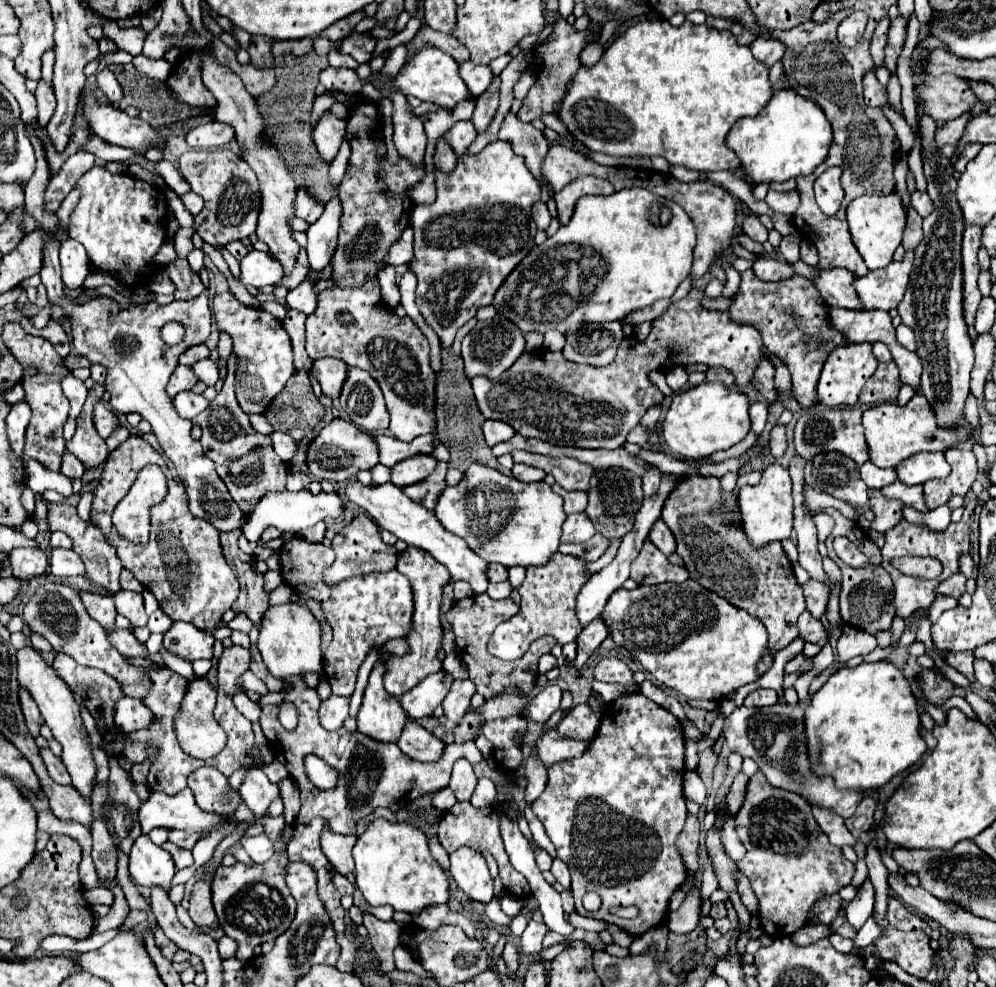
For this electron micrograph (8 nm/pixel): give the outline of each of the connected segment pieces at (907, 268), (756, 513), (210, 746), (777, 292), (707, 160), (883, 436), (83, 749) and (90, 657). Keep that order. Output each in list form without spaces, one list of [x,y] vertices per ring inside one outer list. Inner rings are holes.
[[[907,251],[903,261],[891,261],[887,267],[869,271],[863,277],[857,277],[853,287],[859,295],[865,309],[889,311],[897,307],[905,295],[909,275],[913,269],[915,253]]]
[[[769,465],[763,469],[763,477],[757,485],[745,485],[737,491],[737,505],[741,513],[741,527],[747,533],[751,547],[761,549],[773,541],[785,541],[793,529],[793,499],[791,499],[791,477],[781,465]]]
[[[195,679],[193,683],[189,683],[187,695],[181,703],[181,713],[175,719],[175,731],[177,731],[177,739],[181,749],[197,759],[209,759],[213,755],[217,755],[223,747],[225,747],[225,731],[215,723],[213,719],[213,707],[215,707],[215,697],[217,697],[217,689],[213,687],[211,681],[207,679]]]
[[[747,269],[741,273],[741,285],[737,299],[729,309],[729,317],[735,323],[753,325],[761,331],[765,347],[787,365],[793,377],[795,399],[803,407],[815,405],[815,387],[821,367],[831,349],[847,341],[839,331],[827,325],[827,305],[819,297],[813,283],[801,275],[793,275],[791,279],[783,279],[773,285],[757,279],[753,269]],[[789,315],[793,315],[793,319]]]
[[[645,19],[617,35],[593,67],[579,67],[565,87],[557,117],[591,151],[615,157],[663,157],[671,165],[699,171],[731,171],[739,167],[739,159],[725,145],[727,131],[737,119],[757,115],[771,99],[773,89],[767,75],[769,69],[755,61],[749,47],[737,45],[729,31],[691,25],[689,21],[673,27],[667,19]]]
[[[917,393],[907,405],[899,407],[897,403],[881,403],[863,411],[863,433],[869,447],[869,461],[877,467],[895,467],[903,459],[921,453],[921,451],[945,451],[949,445],[965,441],[973,435],[969,423],[963,419],[957,431],[947,431],[937,427],[935,415],[927,399]]]
[[[25,645],[23,649],[17,649],[17,681],[23,689],[27,689],[29,695],[33,695],[41,717],[45,719],[45,725],[53,731],[53,737],[63,745],[63,763],[73,779],[75,789],[89,797],[91,785],[95,779],[95,763],[91,757],[91,743],[83,729],[81,717],[79,717],[79,705],[75,703],[75,697],[67,683],[49,667],[49,663],[43,659],[39,651],[35,651],[31,645]]]
[[[61,583],[41,585],[35,591],[35,595],[27,601],[23,609],[23,621],[27,623],[29,631],[43,635],[57,653],[65,653],[73,657],[79,665],[97,667],[105,671],[107,675],[111,675],[113,679],[117,679],[125,695],[143,699],[143,695],[151,691],[151,679],[147,679],[147,673],[143,671],[143,667],[131,665],[119,651],[115,651],[115,647],[111,647],[107,639],[107,631],[99,623],[95,623],[95,619],[87,615],[77,589],[61,585]]]

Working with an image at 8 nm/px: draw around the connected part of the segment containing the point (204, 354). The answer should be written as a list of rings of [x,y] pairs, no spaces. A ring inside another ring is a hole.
[[[195,345],[195,347],[189,347],[181,357],[178,359],[179,365],[192,366],[195,361],[201,361],[201,359],[207,359],[209,357],[209,349],[207,345]]]

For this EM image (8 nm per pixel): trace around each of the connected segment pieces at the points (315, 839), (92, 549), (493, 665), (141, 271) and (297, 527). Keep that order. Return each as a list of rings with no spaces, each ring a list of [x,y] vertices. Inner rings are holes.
[[[287,677],[285,683],[291,683],[293,689],[289,691],[289,695],[283,699],[285,703],[293,703],[299,715],[299,723],[297,729],[287,731],[281,723],[279,723],[279,705],[265,705],[263,707],[263,715],[261,715],[261,727],[263,733],[267,737],[267,745],[271,741],[273,747],[273,755],[277,761],[283,761],[283,765],[287,767],[289,775],[297,781],[299,791],[301,791],[301,811],[295,819],[295,833],[293,839],[287,845],[287,855],[291,861],[303,861],[309,863],[317,875],[317,891],[319,891],[319,899],[325,905],[325,911],[329,913],[335,933],[337,933],[337,941],[341,943],[341,959],[337,961],[337,969],[339,971],[353,971],[353,961],[355,961],[355,947],[349,943],[349,939],[345,937],[345,909],[341,907],[339,899],[339,891],[333,887],[331,883],[331,875],[335,873],[331,863],[327,861],[323,849],[321,849],[321,833],[323,827],[329,825],[333,833],[343,833],[343,835],[355,835],[355,823],[363,817],[367,817],[375,807],[389,807],[395,809],[397,803],[401,799],[407,797],[409,791],[415,789],[415,797],[421,797],[425,793],[431,791],[439,791],[443,787],[447,787],[449,783],[449,775],[451,775],[451,767],[453,763],[463,757],[469,763],[477,763],[481,761],[481,753],[475,747],[475,741],[471,743],[451,743],[445,747],[443,757],[437,763],[419,763],[407,755],[403,755],[403,751],[395,745],[395,743],[387,743],[381,745],[377,741],[367,739],[365,735],[361,735],[359,731],[325,731],[319,725],[319,717],[317,717],[317,709],[321,705],[317,691],[309,689],[303,681],[303,677]],[[305,755],[317,755],[319,759],[323,759],[327,765],[335,767],[339,771],[339,785],[335,787],[335,791],[319,791],[315,789],[309,779],[305,777],[301,763]]]
[[[47,503],[47,527],[49,531],[63,531],[65,535],[69,535],[69,539],[73,541],[73,551],[83,559],[85,563],[85,577],[89,581],[93,581],[95,585],[107,589],[109,593],[117,593],[121,589],[119,585],[119,573],[123,569],[121,559],[115,555],[115,547],[111,547],[111,543],[107,543],[107,539],[103,539],[103,531],[99,531],[99,527],[95,527],[91,521],[83,521],[77,515],[77,509],[63,503]]]
[[[487,593],[473,595],[469,599],[459,599],[455,605],[445,613],[445,619],[453,625],[455,631],[455,643],[457,643],[457,655],[467,665],[467,671],[471,673],[471,681],[477,687],[477,693],[481,693],[485,699],[491,699],[491,695],[503,695],[503,689],[515,687],[521,695],[529,695],[533,691],[533,681],[537,677],[537,661],[541,655],[549,653],[555,645],[555,639],[551,636],[541,637],[533,642],[529,651],[519,661],[501,661],[493,657],[487,651],[487,643],[491,639],[493,627],[497,627],[501,621],[513,617],[519,611],[519,605],[513,599],[491,599]]]
[[[101,165],[87,171],[77,187],[83,191],[79,205],[71,213],[71,237],[79,241],[93,263],[93,269],[111,273],[125,285],[137,285],[151,277],[153,255],[165,239],[167,201],[163,193],[147,181],[131,175],[111,175]]]
[[[301,489],[297,493],[291,491],[283,491],[283,493],[267,493],[263,499],[259,499],[259,503],[253,507],[251,515],[247,515],[247,521],[243,525],[243,535],[247,537],[247,541],[257,543],[261,533],[267,527],[275,527],[281,533],[285,531],[293,531],[299,533],[311,525],[315,525],[317,521],[331,521],[337,519],[343,511],[343,501],[339,499],[337,493],[319,493],[319,495],[311,495],[309,491]]]

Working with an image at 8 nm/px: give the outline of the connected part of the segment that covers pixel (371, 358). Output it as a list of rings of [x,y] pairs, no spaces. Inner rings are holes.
[[[369,281],[363,287],[331,287],[319,293],[317,309],[307,317],[307,353],[311,359],[321,357],[337,357],[353,367],[365,369],[381,387],[385,395],[385,405],[391,413],[391,433],[401,441],[411,441],[419,435],[427,435],[431,431],[431,425],[435,425],[435,375],[429,367],[429,343],[425,335],[415,327],[415,323],[409,317],[397,317],[391,313],[393,309],[387,307],[381,299],[379,283]]]

